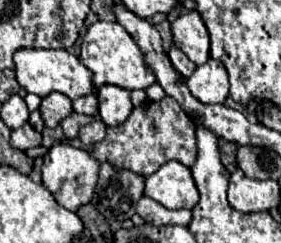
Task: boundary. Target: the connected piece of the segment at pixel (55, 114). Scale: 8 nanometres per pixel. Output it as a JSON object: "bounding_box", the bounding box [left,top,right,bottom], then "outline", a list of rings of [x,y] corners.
{"bounding_box":[40,92,72,128],"outline":[[[52,92],[46,98],[42,98],[40,114],[48,128],[58,126],[66,116],[70,116],[70,112],[72,112],[72,100],[68,96],[62,96],[60,92]]]}

